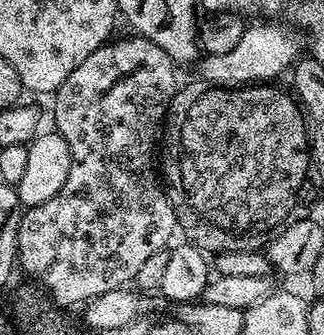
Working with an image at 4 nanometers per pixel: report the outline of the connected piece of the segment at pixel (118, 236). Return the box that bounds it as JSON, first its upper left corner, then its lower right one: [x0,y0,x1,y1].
[17,35,180,306]

